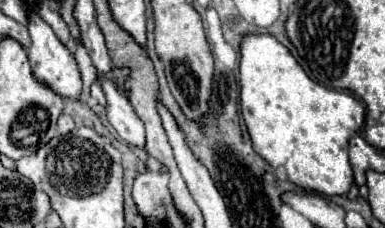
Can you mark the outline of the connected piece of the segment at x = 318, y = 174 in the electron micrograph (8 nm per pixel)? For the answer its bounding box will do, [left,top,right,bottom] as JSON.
[239,34,365,196]

